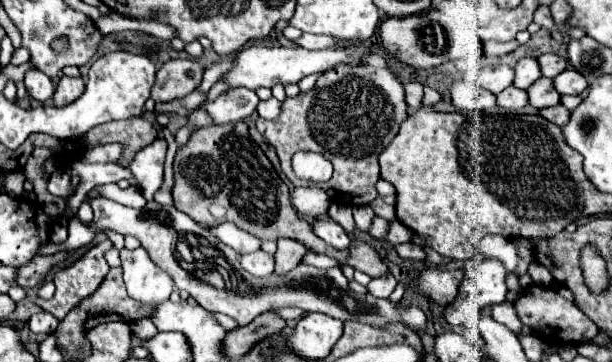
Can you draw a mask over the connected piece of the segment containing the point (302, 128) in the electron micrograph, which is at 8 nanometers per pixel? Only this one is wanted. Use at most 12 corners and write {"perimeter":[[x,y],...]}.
{"perimeter":[[369,62],[323,72],[257,120],[285,176],[297,150],[335,172],[331,202],[377,198],[377,158],[407,118],[401,82]]}

